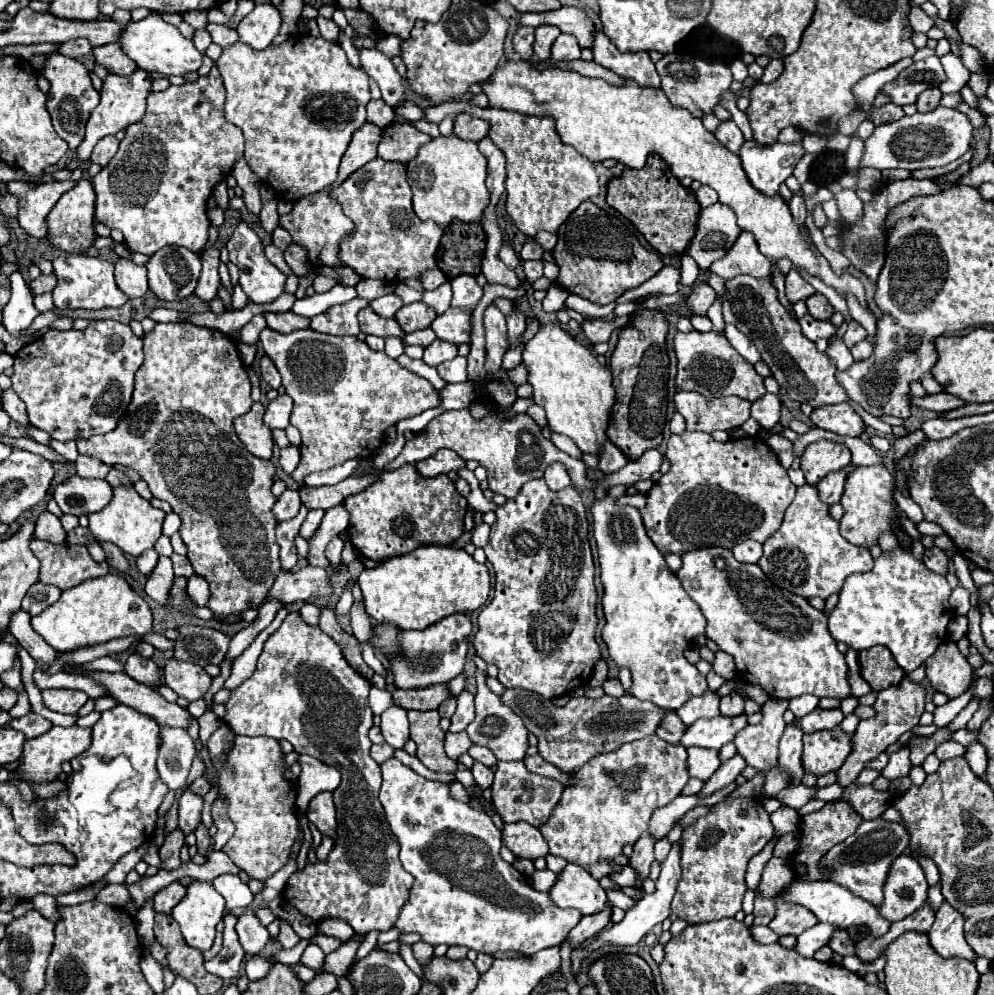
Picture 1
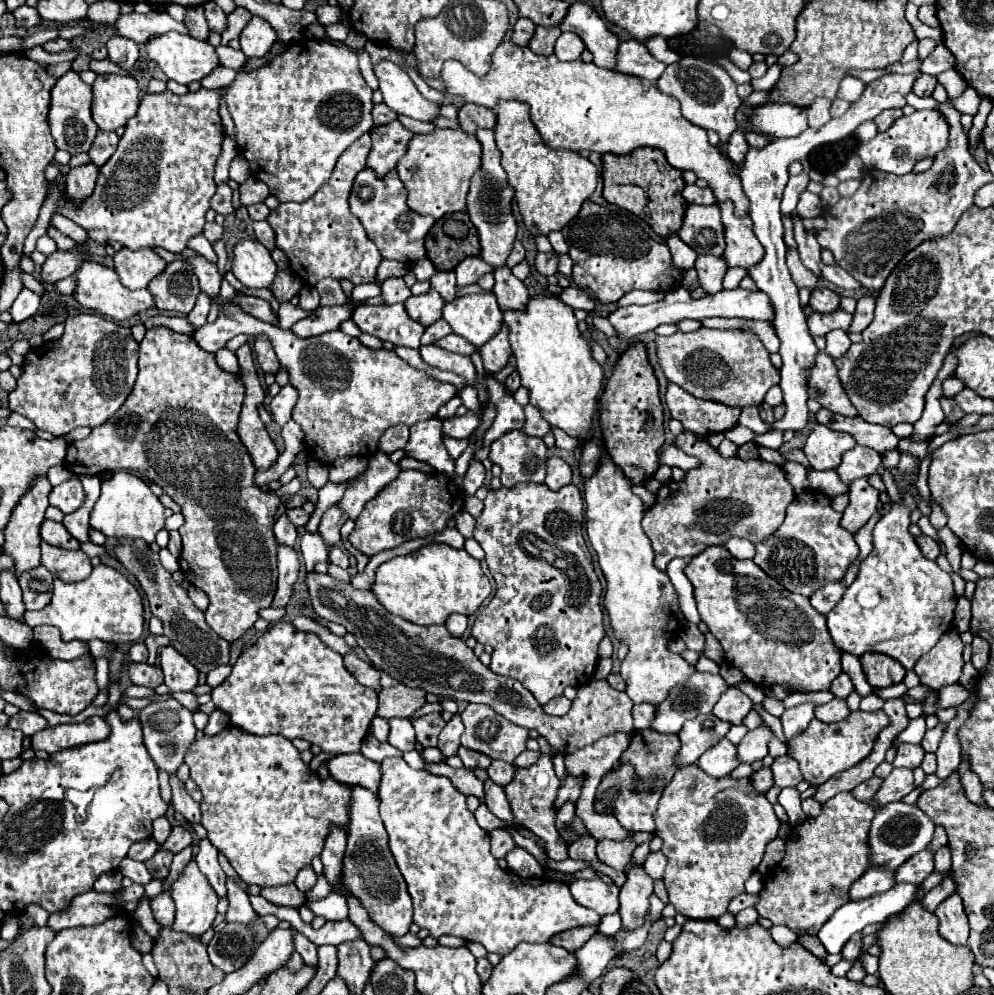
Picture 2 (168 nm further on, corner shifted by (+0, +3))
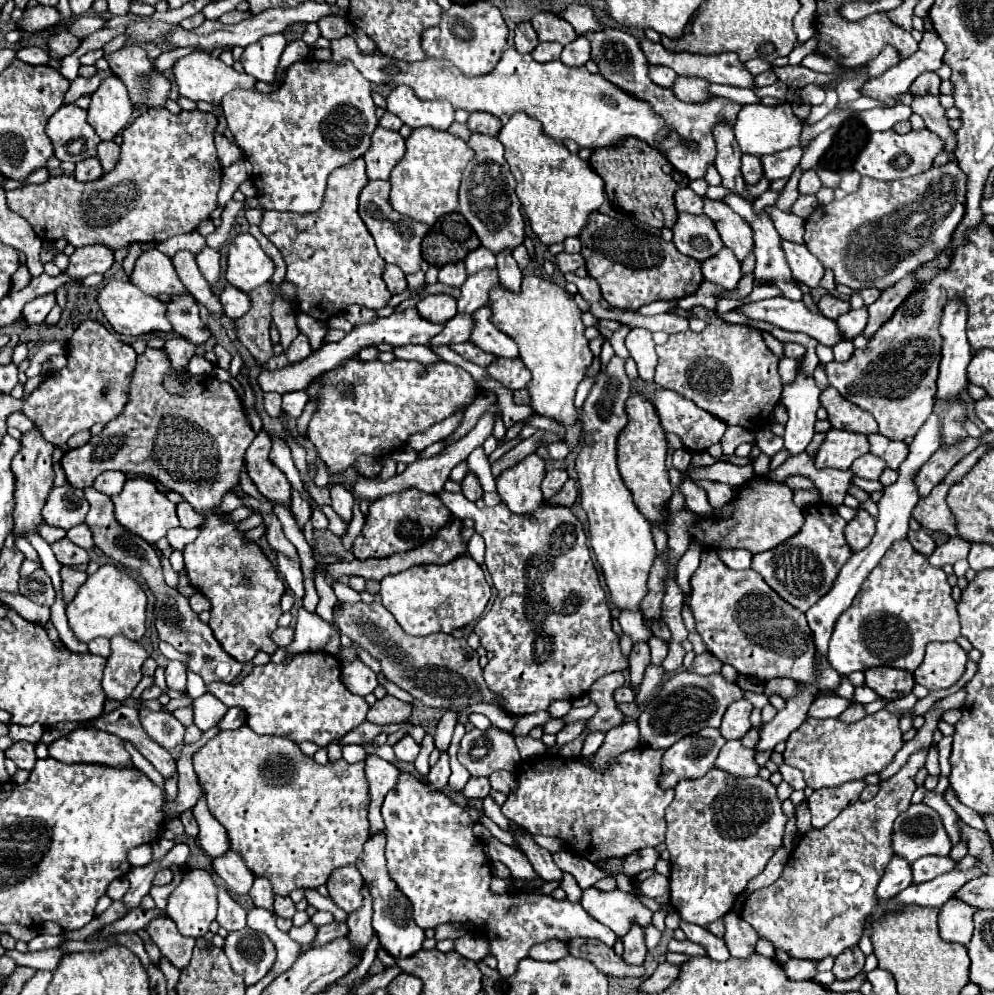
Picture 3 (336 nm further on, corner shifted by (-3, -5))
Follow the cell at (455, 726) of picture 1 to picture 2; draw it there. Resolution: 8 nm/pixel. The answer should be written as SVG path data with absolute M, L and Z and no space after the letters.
M456 713L448 723L446 727L442 729L440 737L438 737L438 749L450 757L450 755L456 755L458 747L460 747L460 735L464 731L464 723L462 723L462 717L460 713Z

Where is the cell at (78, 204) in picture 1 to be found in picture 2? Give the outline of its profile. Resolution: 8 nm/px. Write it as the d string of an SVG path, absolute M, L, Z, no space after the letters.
M94 163L70 169L66 175L66 185L64 185L68 201L74 205L84 203L94 193L96 175L98 175L98 167Z

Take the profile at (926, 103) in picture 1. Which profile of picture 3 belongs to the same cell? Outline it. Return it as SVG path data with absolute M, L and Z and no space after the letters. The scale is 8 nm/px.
M923 73L911 85L911 93L913 95L925 95L925 93L939 95L939 85L941 85L941 79L937 73Z

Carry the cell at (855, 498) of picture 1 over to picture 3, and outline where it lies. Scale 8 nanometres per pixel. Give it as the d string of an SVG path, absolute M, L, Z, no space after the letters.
M859 509L857 517L853 521L849 521L845 527L845 539L851 547L851 551L853 553L863 551L871 543L873 535L875 535L875 519L867 511Z

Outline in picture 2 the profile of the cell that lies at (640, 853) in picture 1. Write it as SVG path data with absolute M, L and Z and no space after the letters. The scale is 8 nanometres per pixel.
M642 865L630 867L626 871L626 883L620 887L620 917L622 923L630 929L638 927L642 923L642 915L648 913L648 897L652 895L652 879L646 875Z

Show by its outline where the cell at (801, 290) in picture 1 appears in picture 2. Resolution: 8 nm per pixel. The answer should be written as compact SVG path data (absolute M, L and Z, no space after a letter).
M792 249L788 251L788 269L790 269L790 275L794 279L794 283L800 287L800 289L816 289L818 285L818 277L806 269L798 257L798 251Z

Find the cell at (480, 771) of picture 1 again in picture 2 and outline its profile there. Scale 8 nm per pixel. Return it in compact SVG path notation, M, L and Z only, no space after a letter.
M486 779L484 781L484 791L486 791L486 805L488 805L488 809L496 817L500 817L500 819L504 819L508 823L514 823L514 817L510 815L510 805L508 805L504 789L500 785L496 785L492 779Z

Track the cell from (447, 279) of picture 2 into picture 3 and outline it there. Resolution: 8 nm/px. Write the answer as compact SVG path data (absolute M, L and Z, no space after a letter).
M457 261L457 263L447 263L445 267L439 269L439 281L451 287L461 287L467 279L467 271L465 271L465 263Z

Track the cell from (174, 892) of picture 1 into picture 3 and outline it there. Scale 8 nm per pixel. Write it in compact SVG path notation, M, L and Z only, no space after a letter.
M157 917L153 919L145 931L149 933L151 941L159 947L161 955L171 963L175 965L177 969L185 969L191 961L191 953L193 953L193 947L195 947L195 939L193 937L183 937L173 919L169 917Z

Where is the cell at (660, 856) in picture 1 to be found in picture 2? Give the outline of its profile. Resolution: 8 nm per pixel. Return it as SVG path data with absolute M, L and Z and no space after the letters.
M662 851L650 853L644 861L644 869L652 879L660 879L664 875L664 867L666 867L666 855Z

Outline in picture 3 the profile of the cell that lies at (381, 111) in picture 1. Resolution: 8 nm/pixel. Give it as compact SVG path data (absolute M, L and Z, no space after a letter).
M385 111L385 115L381 117L379 125L381 125L381 127L385 127L385 129L393 129L393 131L399 131L399 129L401 129L401 125L403 125L403 121L401 121L399 117L395 117L393 113Z

